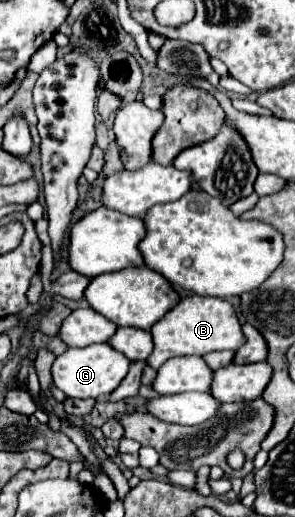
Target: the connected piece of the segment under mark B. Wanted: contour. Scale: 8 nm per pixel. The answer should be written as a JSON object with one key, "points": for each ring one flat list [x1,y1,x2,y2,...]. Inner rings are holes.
{"points":[[197,294,183,298,171,312,167,312,167,316,151,328,151,336,155,340,155,350,147,362,155,370,159,370,163,362,175,356,205,356,215,350,237,350,245,344,245,336,233,304,223,298,203,298]]}

